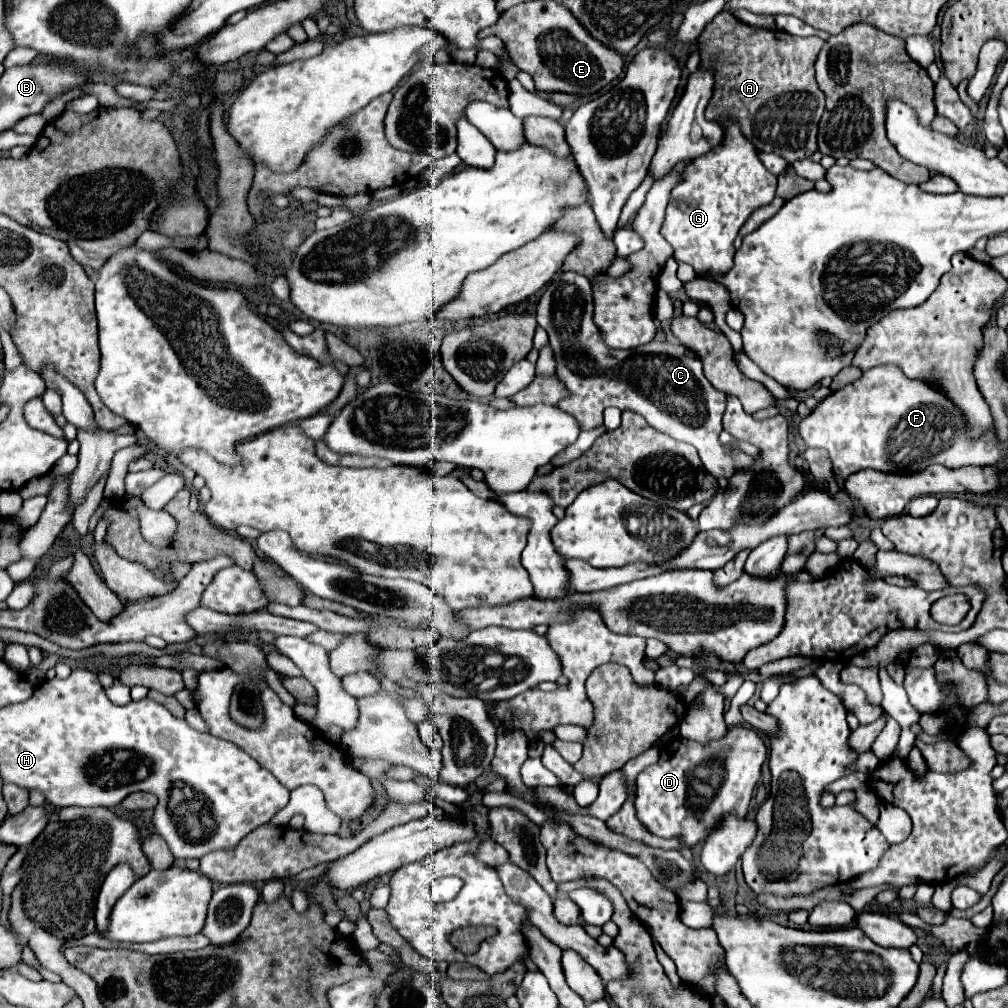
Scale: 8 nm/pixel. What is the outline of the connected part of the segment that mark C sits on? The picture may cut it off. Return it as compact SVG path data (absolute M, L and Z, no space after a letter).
M564 272L552 280L538 302L536 320L550 336L556 376L568 390L568 396L562 398L558 406L578 420L580 430L602 426L604 408L616 406L644 416L658 432L696 446L702 466L716 478L730 478L738 470L754 464L754 458L744 452L728 450L720 444L718 436L722 432L726 394L710 384L700 358L692 350L660 340L630 350L612 350L602 344L592 322L592 288L588 278Z

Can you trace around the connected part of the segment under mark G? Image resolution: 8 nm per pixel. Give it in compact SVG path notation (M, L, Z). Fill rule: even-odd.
M730 116L726 120L720 118L716 122L724 130L722 144L718 144L704 156L698 156L686 164L682 172L682 180L670 192L670 202L662 224L662 236L674 248L674 258L690 264L698 274L708 274L708 276L722 276L732 268L734 238L738 236L738 230L754 210L774 200L774 190L776 190L776 176L766 170L766 166L758 158L756 148L750 142L746 142L746 138L740 132L738 120Z

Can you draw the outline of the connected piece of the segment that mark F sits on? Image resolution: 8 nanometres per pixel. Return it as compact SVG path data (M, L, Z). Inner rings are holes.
M894 364L862 372L856 382L826 396L798 428L810 448L828 450L832 472L840 478L864 468L912 474L930 464L944 464L946 468L986 466L996 464L1002 452L994 434L972 442L958 408L950 406L950 400L944 400L930 384L906 378Z

